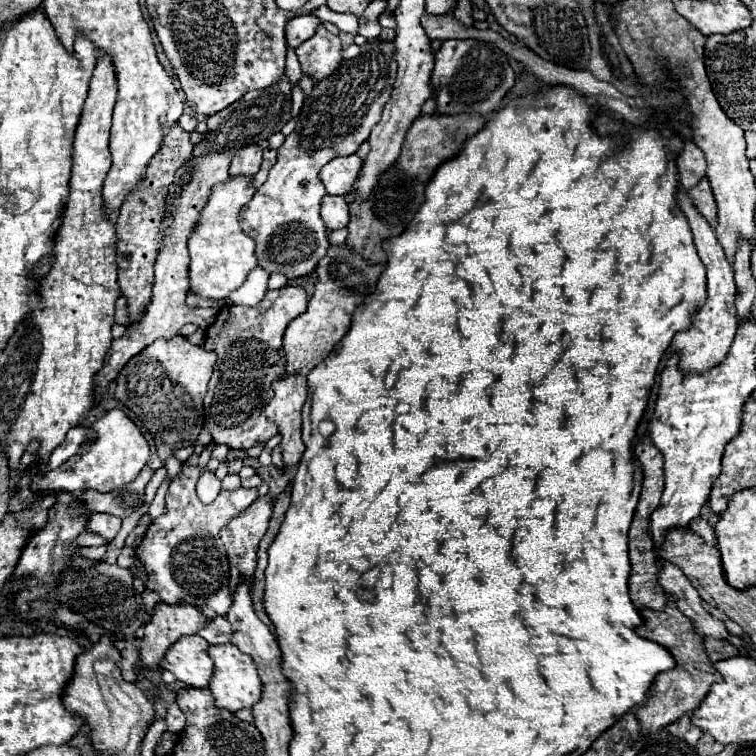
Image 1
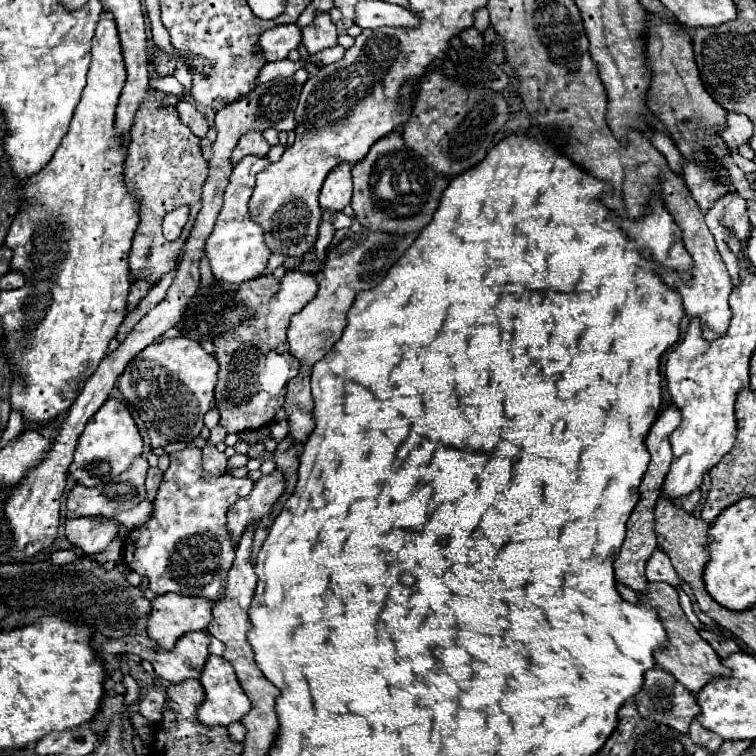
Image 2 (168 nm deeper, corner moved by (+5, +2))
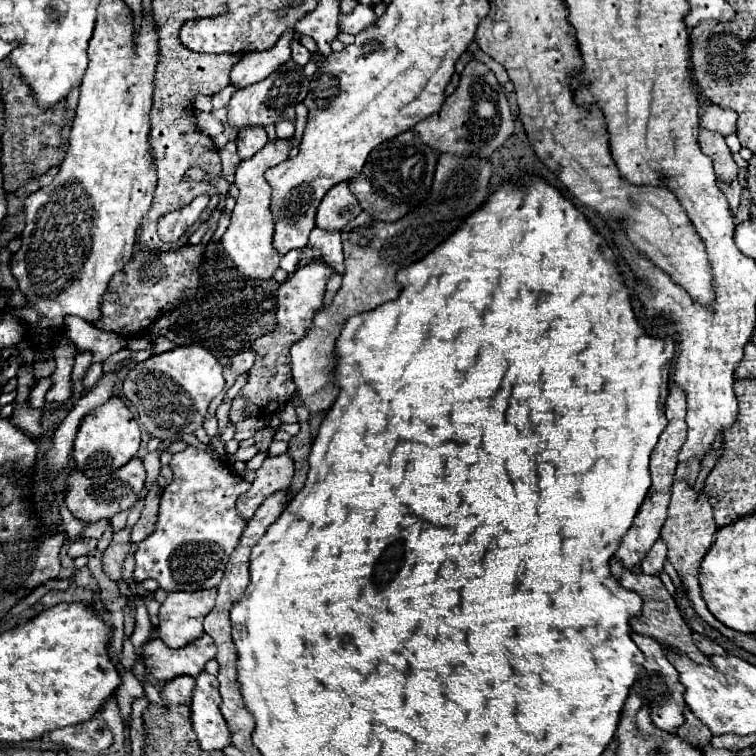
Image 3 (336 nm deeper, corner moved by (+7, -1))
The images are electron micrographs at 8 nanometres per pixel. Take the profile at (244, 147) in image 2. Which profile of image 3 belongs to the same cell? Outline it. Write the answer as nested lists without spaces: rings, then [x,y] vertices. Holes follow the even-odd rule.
[[[246,127],[246,131],[238,133],[238,155],[240,159],[250,159],[268,143],[268,135],[264,127]]]

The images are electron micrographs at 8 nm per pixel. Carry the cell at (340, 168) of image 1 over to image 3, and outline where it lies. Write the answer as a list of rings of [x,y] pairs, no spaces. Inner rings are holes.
[[[338,183],[322,199],[316,213],[316,227],[326,231],[342,231],[362,211],[356,197],[350,193],[348,183]]]

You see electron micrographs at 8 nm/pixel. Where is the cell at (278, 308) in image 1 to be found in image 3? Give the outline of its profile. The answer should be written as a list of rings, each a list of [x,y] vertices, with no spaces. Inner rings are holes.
[[[316,259],[316,261],[310,261],[306,267],[298,269],[294,275],[288,277],[288,281],[280,285],[278,311],[276,311],[278,327],[272,333],[262,335],[260,339],[252,343],[252,349],[256,351],[256,363],[250,369],[248,383],[240,391],[248,401],[248,415],[268,417],[276,413],[276,409],[294,395],[296,385],[294,385],[292,367],[290,367],[290,347],[298,343],[298,339],[304,339],[306,331],[312,327],[314,313],[322,307],[326,283],[332,273],[334,271],[326,261]]]

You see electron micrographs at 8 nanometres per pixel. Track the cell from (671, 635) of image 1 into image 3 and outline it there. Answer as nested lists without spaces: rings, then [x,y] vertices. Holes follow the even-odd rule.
[[[638,567],[632,569],[632,571],[630,571],[630,569],[624,569],[624,571],[622,571],[622,577],[620,577],[620,583],[622,583],[624,587],[636,591],[636,593],[642,597],[642,601],[644,601],[642,613],[640,613],[638,617],[632,617],[632,623],[630,623],[632,631],[636,631],[636,633],[640,633],[640,635],[650,635],[650,637],[654,637],[656,641],[666,643],[666,645],[670,645],[670,647],[678,647],[678,649],[680,649],[682,653],[686,653],[692,661],[708,661],[708,657],[706,657],[702,651],[698,651],[698,647],[694,645],[694,641],[692,641],[692,631],[690,631],[688,625],[684,623],[680,611],[678,611],[678,607],[676,607],[676,601],[674,601],[672,595],[666,591],[666,587],[664,587],[664,583],[660,581],[658,575],[646,575],[646,573],[642,573]]]

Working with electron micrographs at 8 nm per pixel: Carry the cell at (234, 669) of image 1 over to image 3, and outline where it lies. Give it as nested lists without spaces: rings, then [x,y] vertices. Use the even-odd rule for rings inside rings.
[[[202,671],[192,697],[192,727],[204,751],[222,751],[230,745],[230,729],[220,713],[218,679]]]

